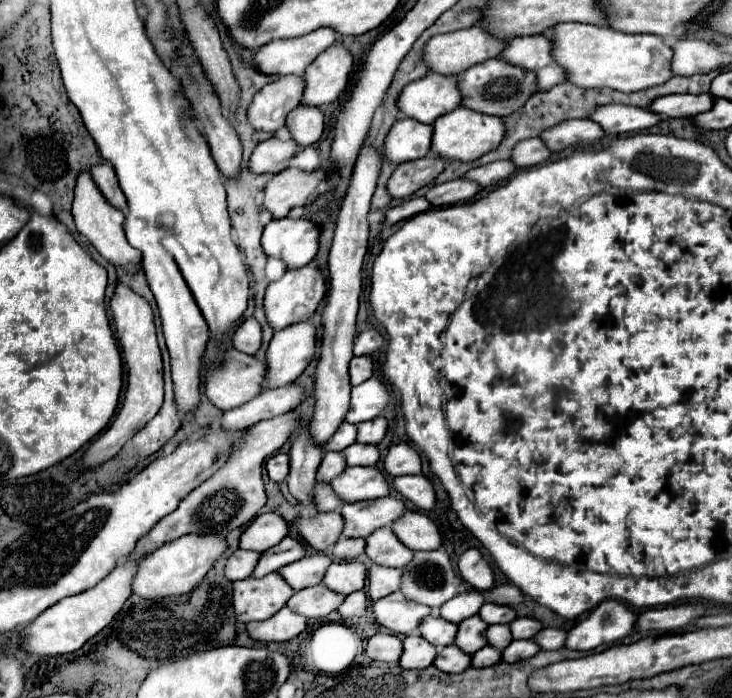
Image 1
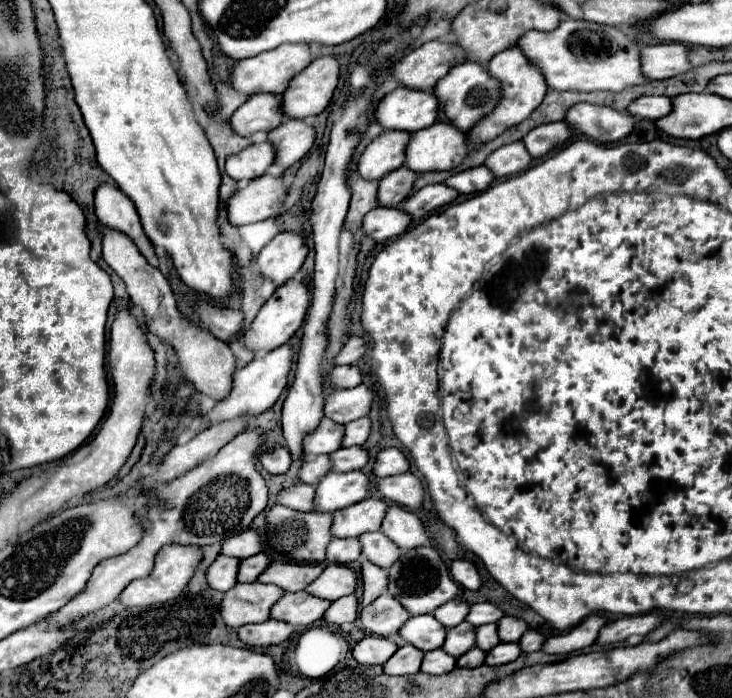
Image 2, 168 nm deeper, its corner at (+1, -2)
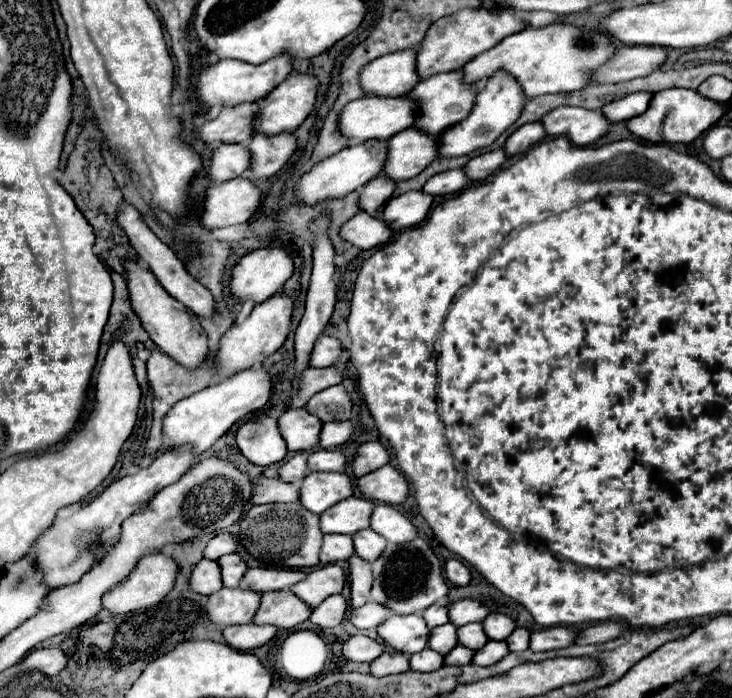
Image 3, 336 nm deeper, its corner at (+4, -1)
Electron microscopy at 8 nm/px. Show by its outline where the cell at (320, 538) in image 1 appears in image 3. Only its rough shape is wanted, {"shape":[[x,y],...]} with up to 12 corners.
{"shape":[[251,506],[239,544],[273,568],[319,566],[319,516]]}

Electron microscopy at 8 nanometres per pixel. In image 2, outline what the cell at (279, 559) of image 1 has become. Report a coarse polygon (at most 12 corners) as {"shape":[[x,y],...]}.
{"shape":[[266,553],[242,559],[238,581],[250,583],[272,563]]}

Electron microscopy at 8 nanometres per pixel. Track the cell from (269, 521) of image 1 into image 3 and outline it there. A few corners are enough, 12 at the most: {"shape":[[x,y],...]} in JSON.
{"shape":[[223,532],[209,540],[203,558],[237,552],[235,536]]}

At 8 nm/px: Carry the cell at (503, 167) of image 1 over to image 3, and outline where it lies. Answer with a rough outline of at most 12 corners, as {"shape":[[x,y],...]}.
{"shape":[[463,168],[431,176],[423,192],[447,196],[461,192],[467,180]]}

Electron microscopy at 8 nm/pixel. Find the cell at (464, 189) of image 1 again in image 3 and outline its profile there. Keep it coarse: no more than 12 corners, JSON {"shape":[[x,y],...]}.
{"shape":[[405,192],[391,198],[383,220],[405,230],[425,220],[433,196]]}

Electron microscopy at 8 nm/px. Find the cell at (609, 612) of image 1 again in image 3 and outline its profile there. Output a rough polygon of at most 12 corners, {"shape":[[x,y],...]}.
{"shape":[[565,626],[533,630],[533,652],[559,650],[575,642],[575,632]]}

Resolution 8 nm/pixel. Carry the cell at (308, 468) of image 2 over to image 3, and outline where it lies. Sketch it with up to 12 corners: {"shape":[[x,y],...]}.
{"shape":[[297,452],[279,468],[279,478],[293,484],[307,474],[309,452]]}

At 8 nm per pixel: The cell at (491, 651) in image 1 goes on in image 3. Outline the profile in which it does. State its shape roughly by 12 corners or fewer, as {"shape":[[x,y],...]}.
{"shape":[[457,644],[447,656],[447,666],[463,666],[473,660],[469,648]]}

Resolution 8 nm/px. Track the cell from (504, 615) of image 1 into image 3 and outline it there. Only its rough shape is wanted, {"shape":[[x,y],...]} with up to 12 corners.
{"shape":[[477,600],[447,604],[449,622],[483,622],[489,608]]}

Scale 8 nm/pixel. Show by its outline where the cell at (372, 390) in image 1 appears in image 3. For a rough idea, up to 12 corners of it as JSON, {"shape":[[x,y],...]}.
{"shape":[[341,384],[317,392],[305,410],[321,422],[349,420],[351,400]]}

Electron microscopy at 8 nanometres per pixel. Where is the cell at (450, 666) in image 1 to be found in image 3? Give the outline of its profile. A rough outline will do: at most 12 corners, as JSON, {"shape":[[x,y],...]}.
{"shape":[[425,648],[411,654],[411,670],[433,672],[443,666],[443,656]]}

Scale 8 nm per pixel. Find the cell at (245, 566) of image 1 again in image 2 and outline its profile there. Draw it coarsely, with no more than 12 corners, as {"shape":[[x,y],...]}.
{"shape":[[220,555],[208,569],[212,589],[228,591],[238,581],[240,559]]}

